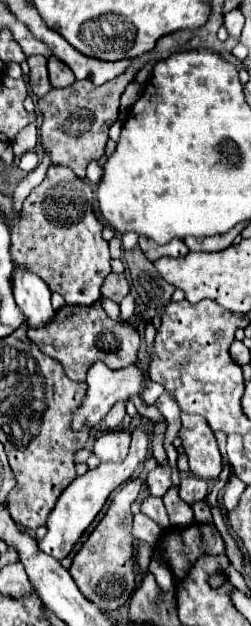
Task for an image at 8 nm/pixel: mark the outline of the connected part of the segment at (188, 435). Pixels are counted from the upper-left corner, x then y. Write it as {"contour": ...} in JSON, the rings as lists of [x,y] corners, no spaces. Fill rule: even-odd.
{"contour":[[[180,414],[182,428],[178,438],[188,456],[190,472],[202,480],[216,480],[222,470],[222,456],[216,446],[214,432],[208,428],[206,420],[196,414]]]}

